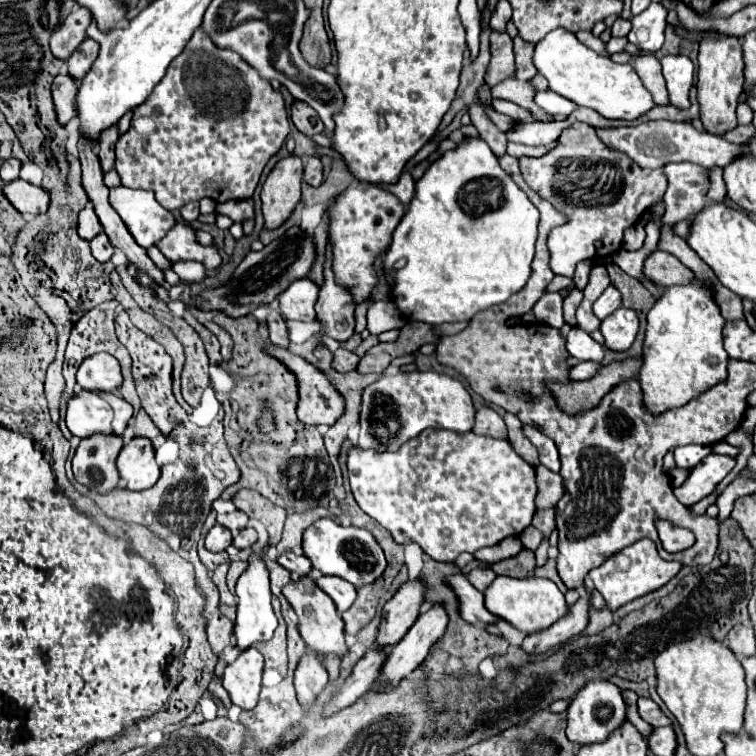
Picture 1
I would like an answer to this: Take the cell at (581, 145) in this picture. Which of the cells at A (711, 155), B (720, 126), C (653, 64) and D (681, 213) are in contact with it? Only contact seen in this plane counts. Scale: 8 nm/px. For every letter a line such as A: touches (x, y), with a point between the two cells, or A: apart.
A: touches (624, 153)
B: apart
C: apart
D: touches (666, 183)

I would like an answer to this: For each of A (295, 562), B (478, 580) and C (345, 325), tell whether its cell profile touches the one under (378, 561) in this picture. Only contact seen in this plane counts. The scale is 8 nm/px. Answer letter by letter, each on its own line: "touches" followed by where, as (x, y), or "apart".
A: touches (309, 562)
B: apart
C: apart

